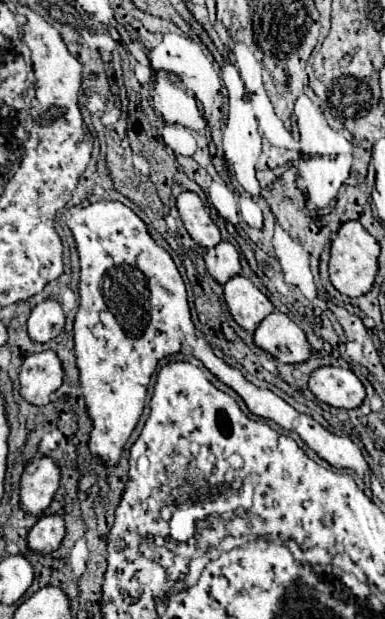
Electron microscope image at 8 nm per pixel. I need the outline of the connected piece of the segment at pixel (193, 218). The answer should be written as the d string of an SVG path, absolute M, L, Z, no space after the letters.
M181 192L175 200L175 206L179 210L183 224L185 224L185 230L191 234L191 238L199 246L211 248L221 242L219 228L215 226L209 212L205 210L201 198L195 192Z

